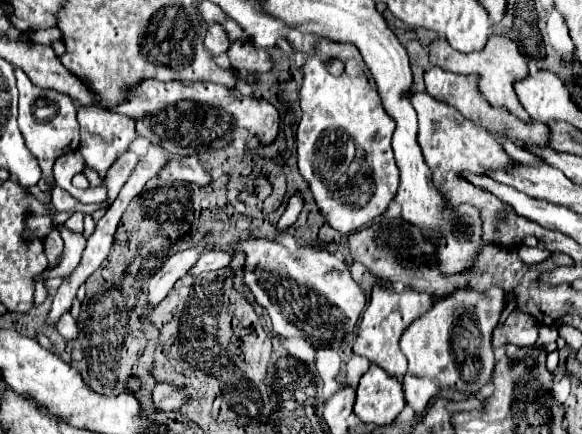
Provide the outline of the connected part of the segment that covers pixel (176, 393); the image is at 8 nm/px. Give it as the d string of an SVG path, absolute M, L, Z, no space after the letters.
M158 383L152 395L156 407L162 411L178 411L188 399L188 393L182 387L174 387L172 383Z

